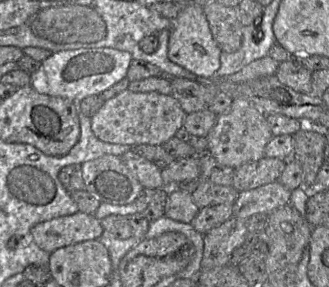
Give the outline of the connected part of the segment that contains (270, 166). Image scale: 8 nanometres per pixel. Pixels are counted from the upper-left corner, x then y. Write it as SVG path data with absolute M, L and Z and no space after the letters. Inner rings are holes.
M263 157L256 162L243 164L233 171L232 186L238 191L248 191L279 181L287 160Z

